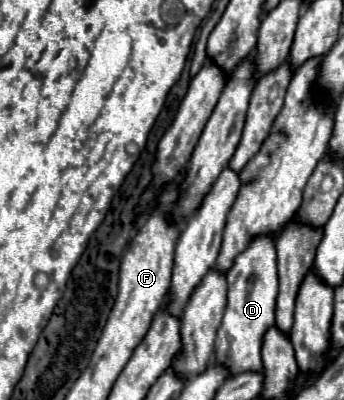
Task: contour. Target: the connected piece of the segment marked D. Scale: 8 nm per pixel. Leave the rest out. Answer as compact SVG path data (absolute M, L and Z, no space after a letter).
M256 235L248 247L234 259L234 265L226 271L228 279L228 305L222 325L216 335L216 361L230 367L232 375L242 371L260 371L260 347L262 331L274 323L278 273L276 273L276 247L270 235Z

